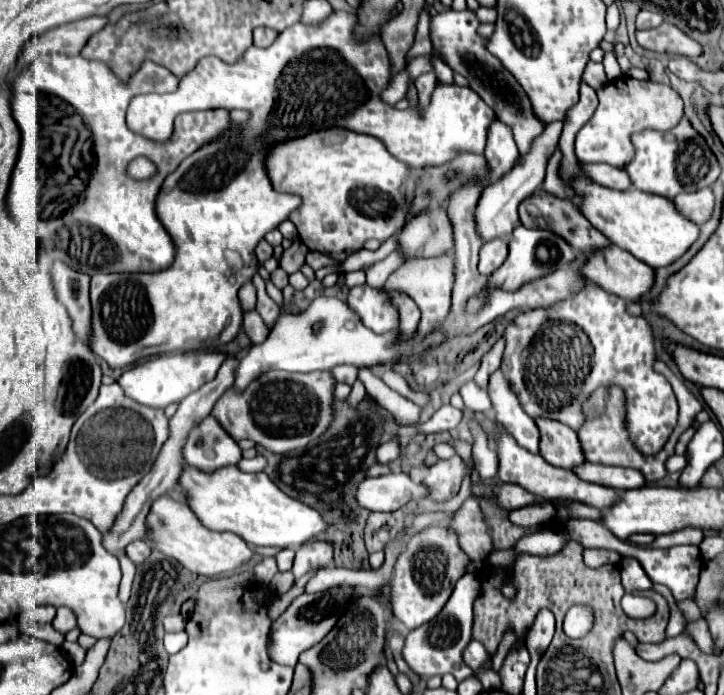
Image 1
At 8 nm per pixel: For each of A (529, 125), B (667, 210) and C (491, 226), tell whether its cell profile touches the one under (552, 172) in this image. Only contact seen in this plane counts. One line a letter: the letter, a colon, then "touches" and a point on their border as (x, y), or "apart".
A: apart
B: touches (559, 170)
C: touches (547, 164)

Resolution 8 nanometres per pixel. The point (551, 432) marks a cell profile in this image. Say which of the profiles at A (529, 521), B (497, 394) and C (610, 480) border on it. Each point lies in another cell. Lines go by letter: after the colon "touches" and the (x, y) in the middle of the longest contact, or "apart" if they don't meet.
A: apart
B: touches (539, 435)
C: touches (577, 466)

